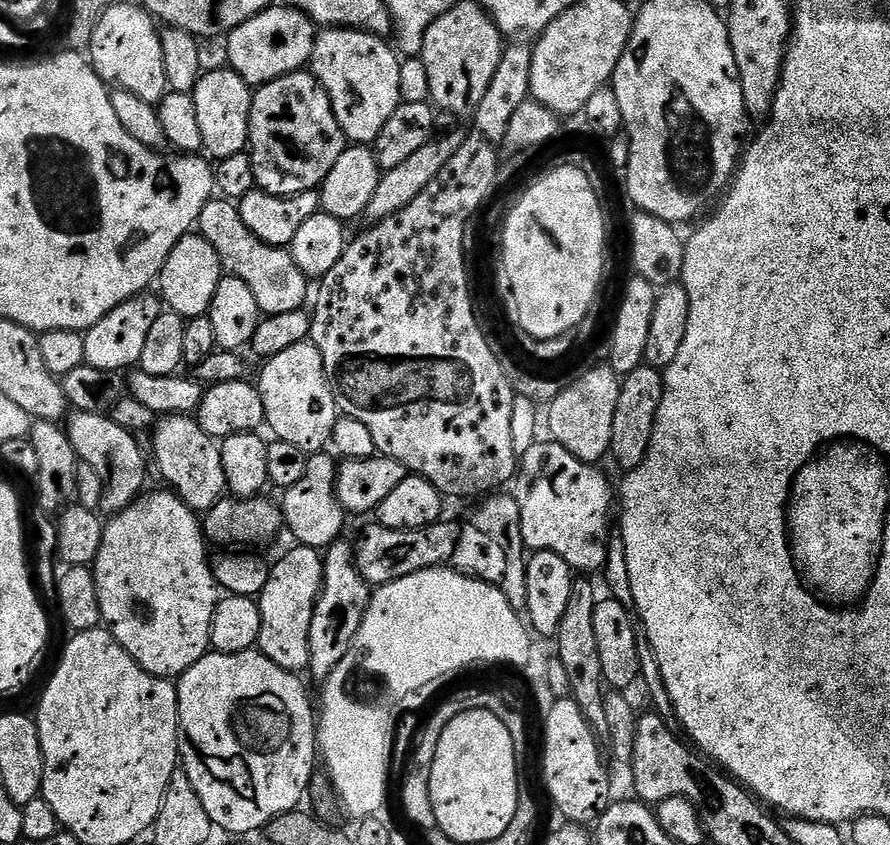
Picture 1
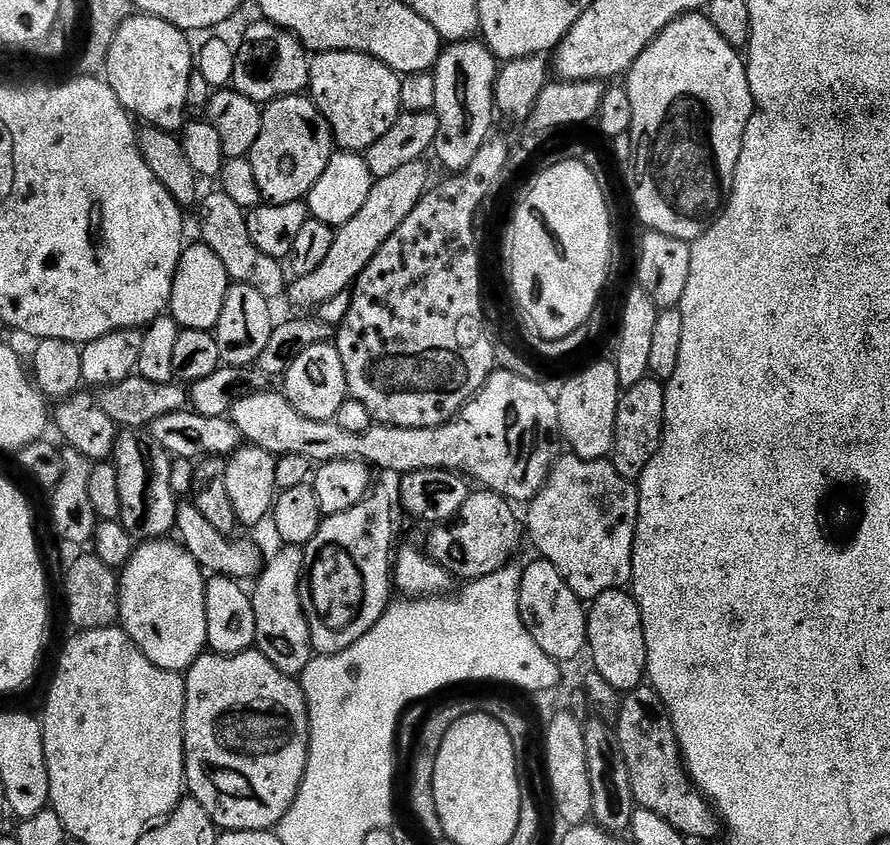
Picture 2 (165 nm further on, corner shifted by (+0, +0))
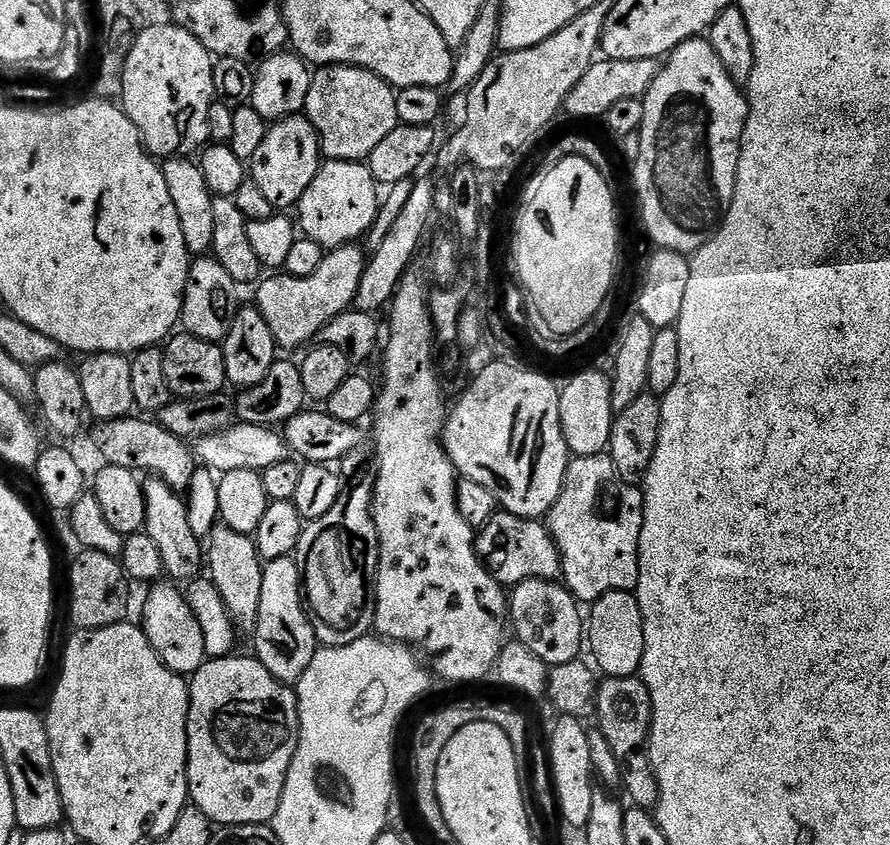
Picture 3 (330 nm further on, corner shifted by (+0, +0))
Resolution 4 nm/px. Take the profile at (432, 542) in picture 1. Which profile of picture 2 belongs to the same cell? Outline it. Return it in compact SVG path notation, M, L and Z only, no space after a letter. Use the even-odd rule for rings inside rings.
M476 490L469 495L468 501L462 506L462 510L456 515L456 519L449 520L439 526L433 527L428 536L428 548L426 555L435 564L441 564L447 572L451 572L453 577L467 582L477 580L483 576L489 576L504 568L513 559L512 556L520 548L520 536L522 540L522 520L516 517L516 512L511 503L505 500L496 492L487 490Z

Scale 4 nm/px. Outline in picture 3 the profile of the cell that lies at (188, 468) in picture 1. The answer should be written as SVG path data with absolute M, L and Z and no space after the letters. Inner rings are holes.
M217 522L206 537L206 572L214 586L218 586L218 594L222 594L222 602L226 602L226 610L237 633L255 633L264 573L264 564L256 549L255 539L246 534L238 534L238 530L230 530L230 526Z

